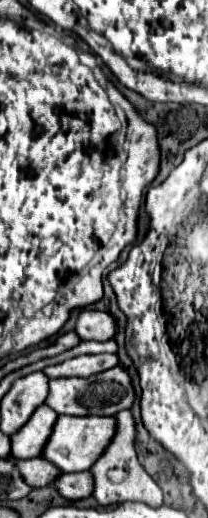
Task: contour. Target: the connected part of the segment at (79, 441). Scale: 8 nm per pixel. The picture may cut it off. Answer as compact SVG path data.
M60 415L58 423L54 425L54 431L46 443L46 451L42 457L52 461L64 473L86 471L102 457L106 447L112 443L114 433L116 433L116 419L114 417L68 417L68 415Z

